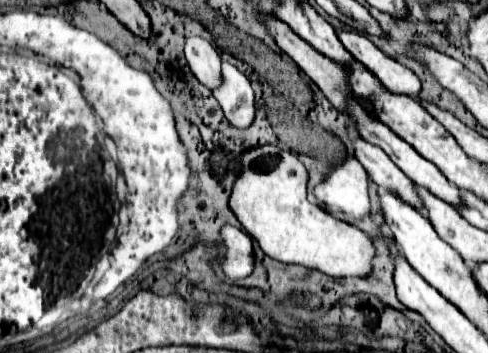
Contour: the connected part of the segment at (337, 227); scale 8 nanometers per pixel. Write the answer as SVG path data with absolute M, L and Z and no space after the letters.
M267 144L245 152L239 162L241 162L241 176L233 186L229 204L239 222L245 226L247 234L251 234L251 238L259 242L261 250L269 258L285 264L301 264L305 268L315 268L329 276L367 276L371 272L371 260L375 254L373 242L359 228L333 218L323 208L307 200L309 174L293 152L283 152L277 146Z

